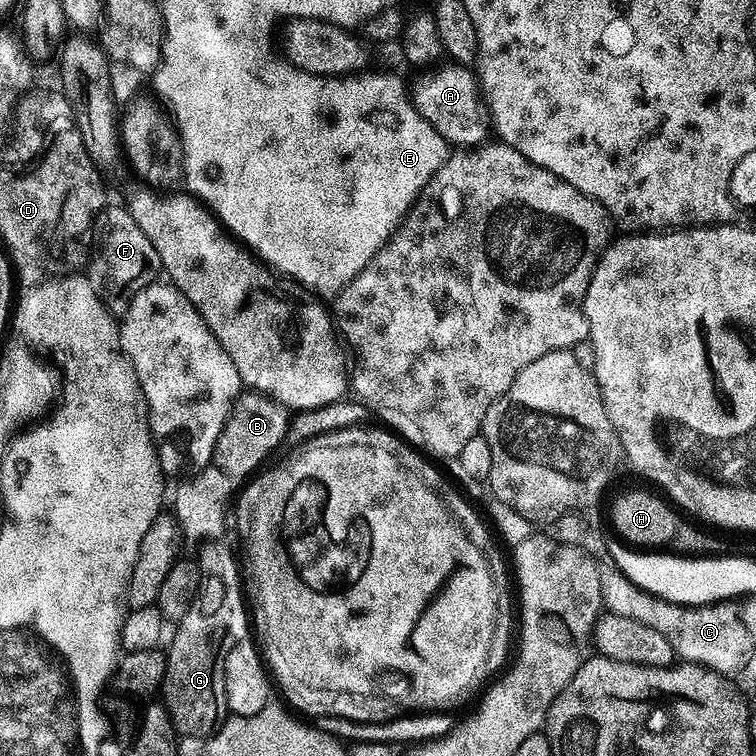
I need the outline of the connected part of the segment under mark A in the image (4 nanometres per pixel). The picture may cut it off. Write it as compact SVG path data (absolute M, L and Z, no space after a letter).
M464 66L439 67L433 74L428 74L425 80L420 80L411 89L412 105L422 114L434 130L450 146L460 150L472 150L483 145L490 136L490 117L486 105L480 95L478 81L471 71Z

